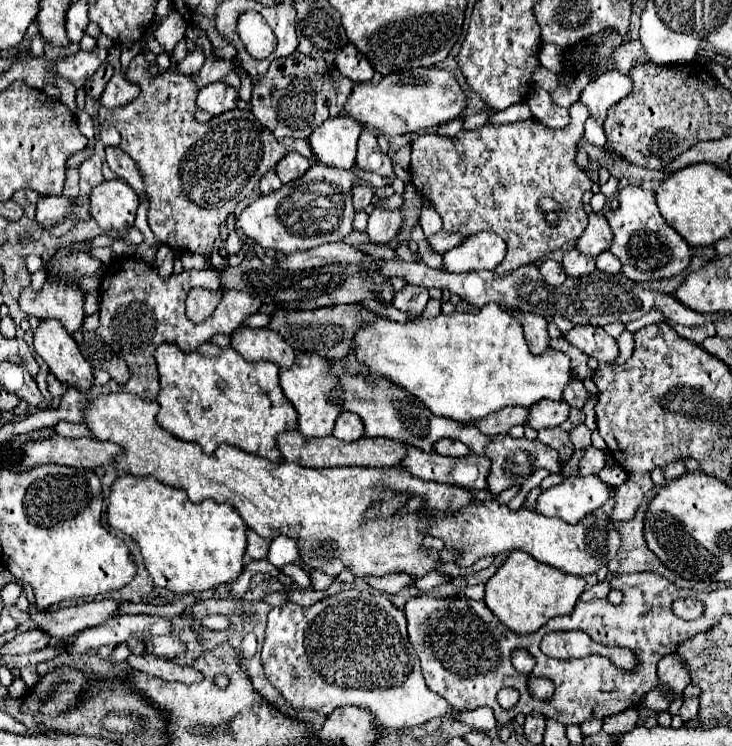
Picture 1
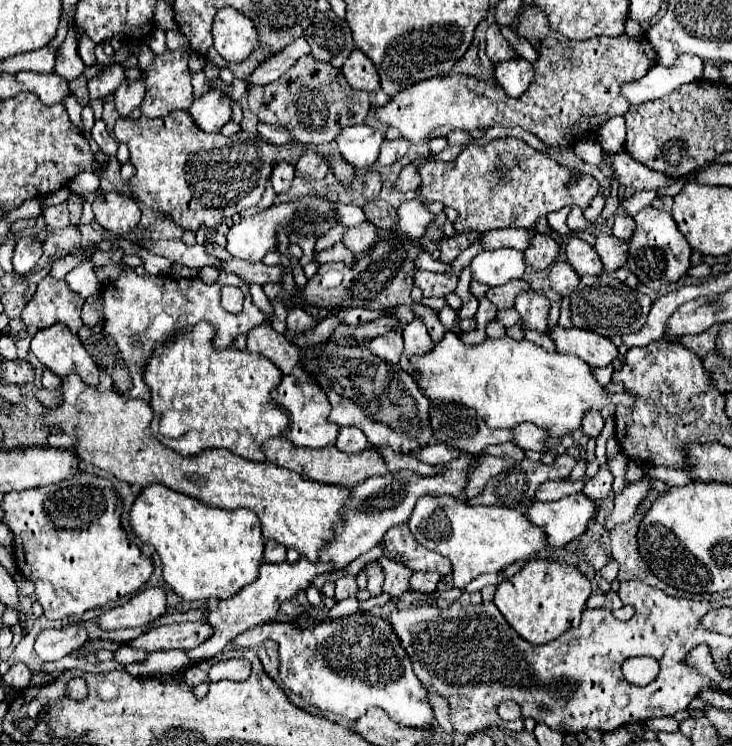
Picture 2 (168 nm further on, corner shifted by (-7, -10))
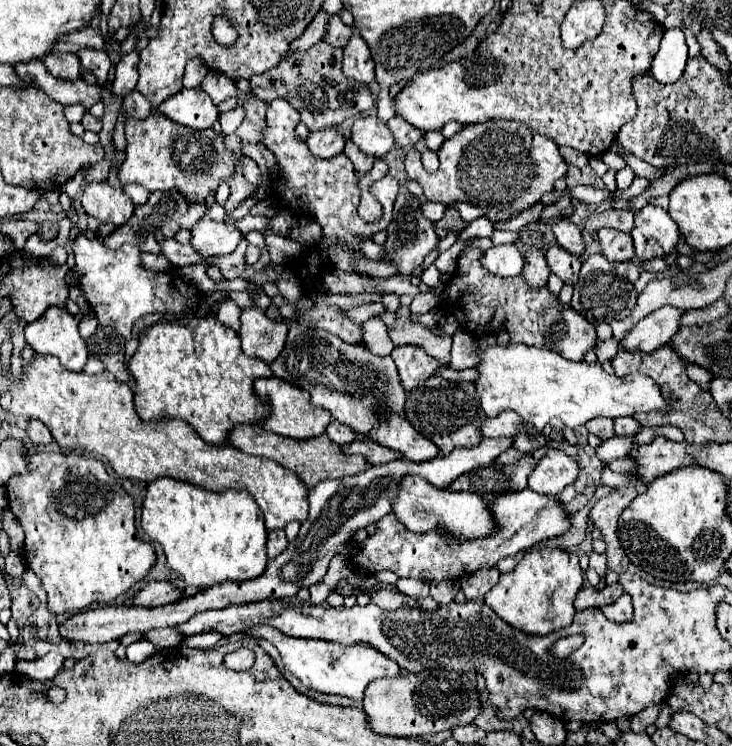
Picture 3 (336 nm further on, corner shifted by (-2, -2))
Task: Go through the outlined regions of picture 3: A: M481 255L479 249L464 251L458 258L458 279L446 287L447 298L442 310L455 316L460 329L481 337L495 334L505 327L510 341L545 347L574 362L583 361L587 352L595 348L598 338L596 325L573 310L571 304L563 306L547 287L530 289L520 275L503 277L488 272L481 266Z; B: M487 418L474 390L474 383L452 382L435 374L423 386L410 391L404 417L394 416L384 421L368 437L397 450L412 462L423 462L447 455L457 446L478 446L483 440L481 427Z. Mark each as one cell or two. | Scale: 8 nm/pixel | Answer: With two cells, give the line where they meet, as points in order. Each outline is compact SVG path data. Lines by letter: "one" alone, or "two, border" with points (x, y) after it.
A: one
B: two, border (405, 416), (422, 435), (430, 439), (440, 449), (442, 454)

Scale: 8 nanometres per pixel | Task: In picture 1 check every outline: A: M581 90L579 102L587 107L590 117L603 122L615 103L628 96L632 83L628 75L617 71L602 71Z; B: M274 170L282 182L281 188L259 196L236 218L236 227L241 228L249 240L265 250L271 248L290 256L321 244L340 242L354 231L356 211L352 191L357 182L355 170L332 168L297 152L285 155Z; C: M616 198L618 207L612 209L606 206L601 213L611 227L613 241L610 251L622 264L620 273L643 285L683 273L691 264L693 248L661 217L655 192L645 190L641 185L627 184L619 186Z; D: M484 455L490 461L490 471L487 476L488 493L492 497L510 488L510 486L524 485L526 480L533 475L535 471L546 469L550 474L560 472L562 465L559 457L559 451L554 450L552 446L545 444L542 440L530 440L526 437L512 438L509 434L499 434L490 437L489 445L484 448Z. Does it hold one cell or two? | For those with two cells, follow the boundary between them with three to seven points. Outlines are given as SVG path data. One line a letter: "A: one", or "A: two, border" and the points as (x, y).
A: one
B: two, border (313, 161), (297, 179), (292, 179), (282, 184)
C: one
D: one

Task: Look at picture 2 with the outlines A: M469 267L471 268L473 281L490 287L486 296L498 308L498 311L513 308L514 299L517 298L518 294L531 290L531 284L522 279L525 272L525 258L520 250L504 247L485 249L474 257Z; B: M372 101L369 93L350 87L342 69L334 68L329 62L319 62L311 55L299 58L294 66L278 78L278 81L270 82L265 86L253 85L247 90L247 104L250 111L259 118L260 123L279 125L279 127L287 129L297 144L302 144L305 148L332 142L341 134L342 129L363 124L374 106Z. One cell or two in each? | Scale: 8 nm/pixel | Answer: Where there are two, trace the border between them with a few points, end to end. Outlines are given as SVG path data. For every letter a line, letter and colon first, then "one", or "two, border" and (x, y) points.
A: two, border (521, 279), (510, 279), (501, 285), (490, 287)
B: one

